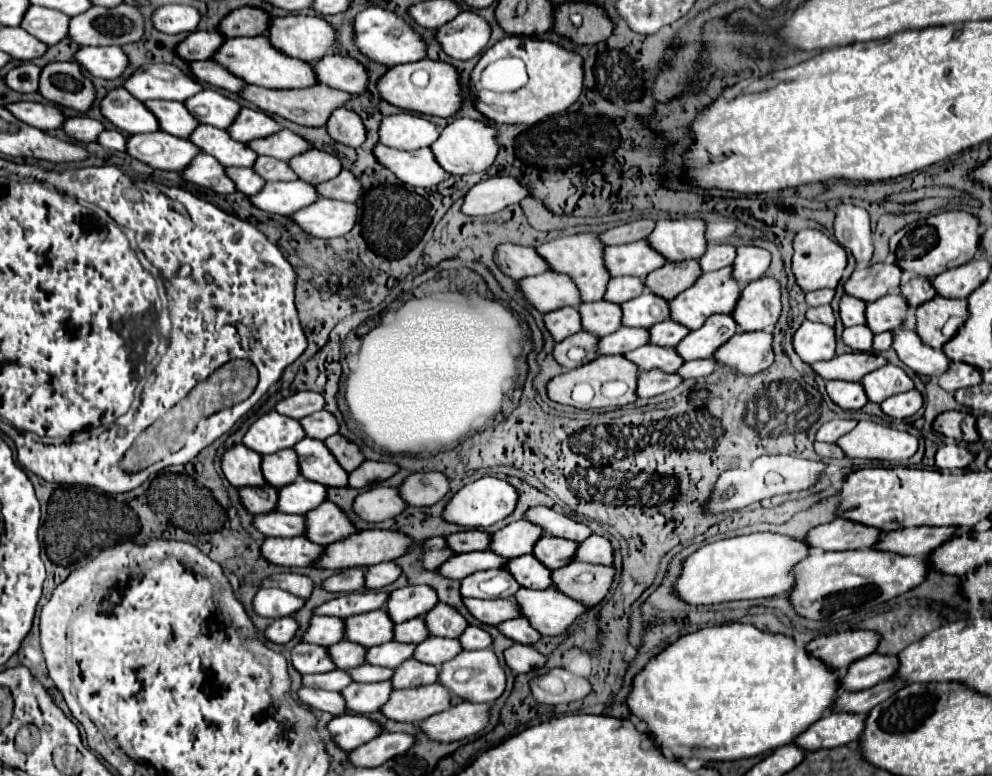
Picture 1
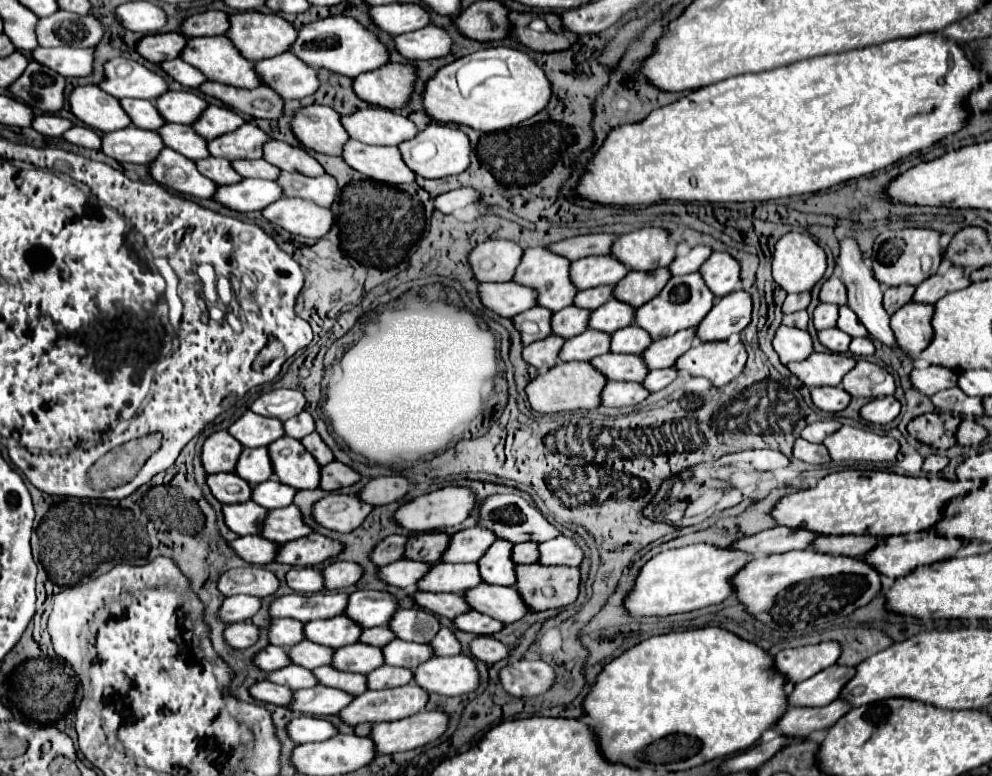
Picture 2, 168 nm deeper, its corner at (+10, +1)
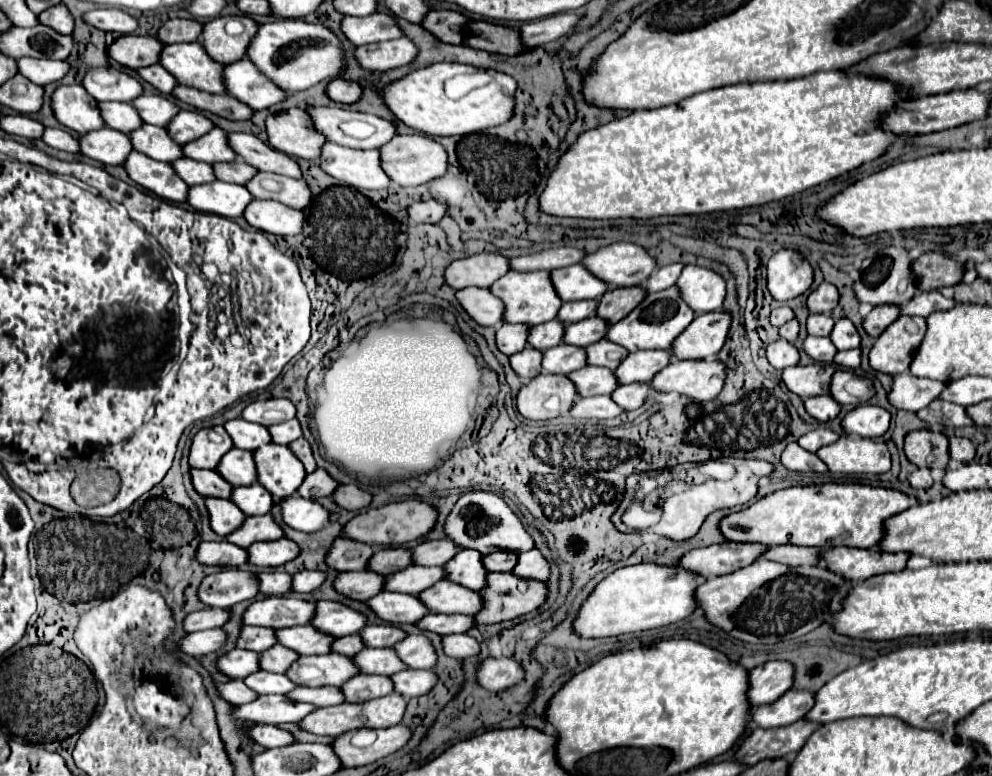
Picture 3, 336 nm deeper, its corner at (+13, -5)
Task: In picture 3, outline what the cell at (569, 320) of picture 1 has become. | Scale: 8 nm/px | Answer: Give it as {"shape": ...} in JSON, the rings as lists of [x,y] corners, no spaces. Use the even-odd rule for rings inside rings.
{"shape":[[[503,323],[497,329],[497,347],[505,355],[513,355],[513,353],[519,353],[527,347],[527,337],[529,337],[529,325]]]}

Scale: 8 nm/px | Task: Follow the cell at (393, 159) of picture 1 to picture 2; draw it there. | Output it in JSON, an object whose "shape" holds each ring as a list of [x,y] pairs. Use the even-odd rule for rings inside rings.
{"shape":[[[350,139],[346,141],[340,157],[348,167],[374,181],[400,185],[416,179],[416,175],[404,165],[398,147],[372,147]]]}

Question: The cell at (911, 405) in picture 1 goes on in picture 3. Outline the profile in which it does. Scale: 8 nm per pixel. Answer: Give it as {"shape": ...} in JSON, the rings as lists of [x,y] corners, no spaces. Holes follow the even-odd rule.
{"shape":[[[859,405],[849,411],[843,419],[845,433],[855,433],[859,437],[881,437],[891,423],[891,413],[883,407],[873,405]]]}

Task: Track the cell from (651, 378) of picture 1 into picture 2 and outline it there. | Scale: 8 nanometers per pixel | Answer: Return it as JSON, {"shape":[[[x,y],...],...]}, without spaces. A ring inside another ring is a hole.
{"shape":[[[608,383],[600,393],[600,405],[604,407],[628,407],[644,401],[648,393],[640,389],[640,383]]]}

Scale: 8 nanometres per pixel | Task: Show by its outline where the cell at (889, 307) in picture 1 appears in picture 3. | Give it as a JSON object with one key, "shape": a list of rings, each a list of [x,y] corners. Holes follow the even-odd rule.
{"shape":[[[843,317],[843,319],[839,319],[839,321],[835,323],[835,327],[833,327],[833,331],[831,331],[831,341],[833,341],[833,345],[835,345],[839,351],[843,351],[843,349],[859,347],[861,337],[859,337],[855,325],[853,325],[847,317]]]}

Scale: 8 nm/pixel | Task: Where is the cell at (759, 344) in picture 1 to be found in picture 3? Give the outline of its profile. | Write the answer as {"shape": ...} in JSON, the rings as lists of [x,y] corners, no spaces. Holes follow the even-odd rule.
{"shape":[[[673,359],[653,377],[653,389],[660,393],[676,393],[678,409],[691,401],[713,401],[727,379],[725,363],[719,359]]]}

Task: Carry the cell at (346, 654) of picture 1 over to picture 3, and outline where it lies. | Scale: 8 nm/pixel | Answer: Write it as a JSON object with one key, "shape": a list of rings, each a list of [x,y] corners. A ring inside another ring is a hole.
{"shape":[[[275,645],[269,651],[261,653],[261,669],[271,673],[285,673],[297,659],[299,659],[297,653],[289,651],[287,647]]]}

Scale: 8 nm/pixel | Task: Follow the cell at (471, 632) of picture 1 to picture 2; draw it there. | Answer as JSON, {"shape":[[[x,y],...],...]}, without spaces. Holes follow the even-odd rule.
{"shape":[[[442,627],[436,637],[428,643],[432,647],[432,653],[436,657],[446,657],[446,655],[458,655],[460,653],[460,643],[458,639],[454,637],[454,633],[446,627]]]}

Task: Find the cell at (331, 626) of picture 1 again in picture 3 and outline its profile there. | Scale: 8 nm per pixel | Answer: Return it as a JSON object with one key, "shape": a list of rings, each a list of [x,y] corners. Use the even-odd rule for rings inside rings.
{"shape":[[[243,627],[241,637],[237,641],[239,649],[249,649],[249,651],[267,651],[269,647],[277,645],[277,635],[271,627]]]}

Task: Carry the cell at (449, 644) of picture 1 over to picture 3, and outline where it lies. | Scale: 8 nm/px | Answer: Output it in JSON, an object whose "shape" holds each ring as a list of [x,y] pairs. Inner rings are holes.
{"shape":[[[365,649],[353,657],[359,665],[361,673],[375,673],[375,675],[395,675],[397,671],[409,669],[401,663],[399,655],[393,649]]]}

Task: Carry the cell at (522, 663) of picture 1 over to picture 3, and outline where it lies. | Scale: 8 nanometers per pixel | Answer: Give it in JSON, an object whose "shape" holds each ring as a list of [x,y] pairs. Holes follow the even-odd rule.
{"shape":[[[445,635],[443,637],[443,649],[453,659],[469,659],[477,657],[481,653],[481,645],[477,639],[469,635]]]}

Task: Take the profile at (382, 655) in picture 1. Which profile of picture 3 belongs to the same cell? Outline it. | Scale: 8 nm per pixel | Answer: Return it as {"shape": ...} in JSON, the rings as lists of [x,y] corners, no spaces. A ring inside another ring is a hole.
{"shape":[[[335,651],[327,655],[309,655],[301,657],[287,671],[289,679],[297,685],[319,687],[319,685],[335,685],[341,687],[353,675],[359,675],[359,667],[347,655],[337,655]]]}

